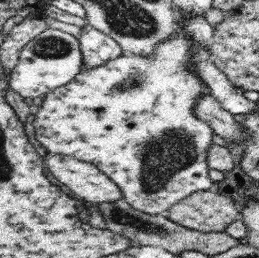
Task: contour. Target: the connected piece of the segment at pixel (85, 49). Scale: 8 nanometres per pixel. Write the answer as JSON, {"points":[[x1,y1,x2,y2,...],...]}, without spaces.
{"points":[[89,23,81,29,79,38,83,55,82,70,100,67,110,59,116,59,124,53,115,39,108,37,103,31,98,31]]}

